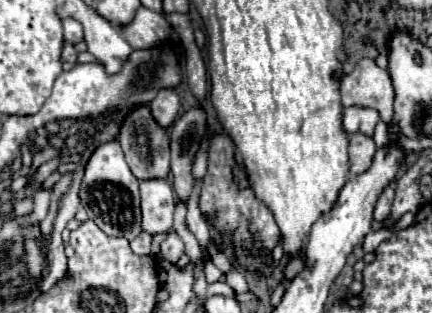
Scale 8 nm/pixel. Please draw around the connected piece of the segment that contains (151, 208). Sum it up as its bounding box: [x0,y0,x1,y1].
[140,179,174,235]

